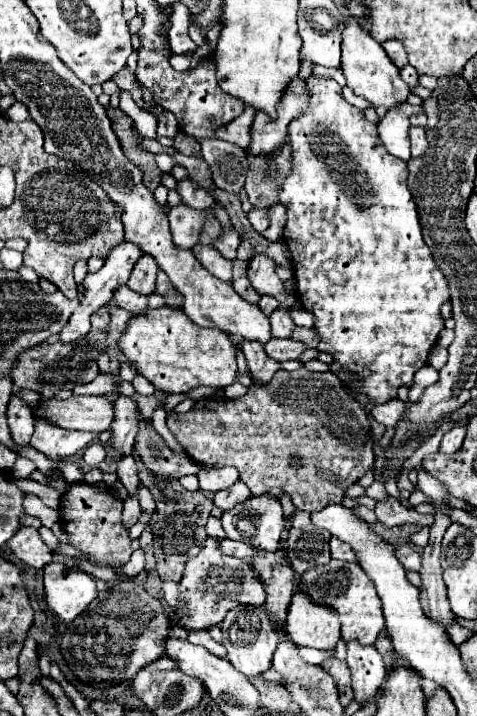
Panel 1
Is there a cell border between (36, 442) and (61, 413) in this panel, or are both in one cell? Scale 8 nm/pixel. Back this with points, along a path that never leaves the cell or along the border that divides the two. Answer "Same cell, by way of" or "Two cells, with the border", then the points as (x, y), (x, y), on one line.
Two cells, with the border (36, 420), (45, 420), (46, 422), (54, 424), (54, 426), (59, 426), (64, 430), (99, 433)

